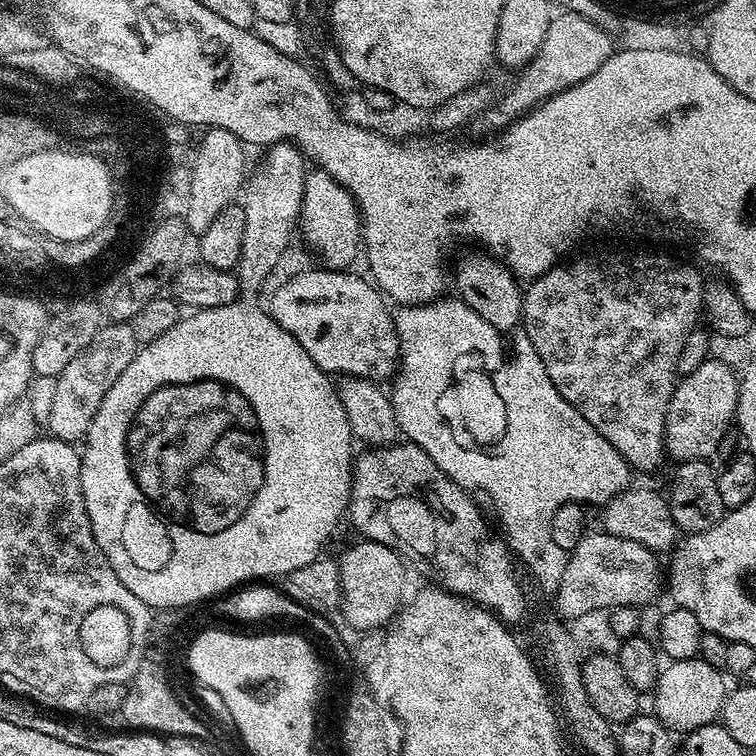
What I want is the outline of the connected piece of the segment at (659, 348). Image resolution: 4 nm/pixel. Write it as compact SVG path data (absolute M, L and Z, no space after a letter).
M612 252L609 256L584 256L581 260L571 260L557 264L523 289L522 325L542 360L542 366L546 366L546 374L550 374L550 382L554 382L558 394L562 394L562 398L566 398L566 402L570 402L570 406L574 406L574 410L578 410L578 414L582 414L582 418L586 418L586 422L590 422L590 426L594 426L594 430L598 430L598 434L602 434L602 438L606 438L606 442L610 442L610 446L614 446L614 450L618 450L618 454L622 454L624 461L635 471L637 468L640 472L652 472L655 468L662 467L666 461L668 407L672 391L678 383L678 356L686 338L701 323L706 280L700 277L700 272L694 265L683 264L672 256L659 256L656 252Z

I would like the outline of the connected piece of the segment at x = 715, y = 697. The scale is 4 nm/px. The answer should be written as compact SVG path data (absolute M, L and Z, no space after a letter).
M702 659L674 660L661 671L651 697L654 715L673 733L687 734L707 724L720 720L720 711L724 705L726 676L723 671Z

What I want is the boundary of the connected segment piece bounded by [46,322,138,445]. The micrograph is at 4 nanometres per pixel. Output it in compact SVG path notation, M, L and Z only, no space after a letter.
M108 322L101 326L98 334L94 334L90 346L77 354L66 365L66 370L57 376L54 402L46 423L47 431L57 440L65 440L70 445L83 441L90 430L90 422L94 422L94 414L98 414L98 406L102 406L102 398L106 398L106 390L118 382L118 374L130 366L137 351L131 323Z

